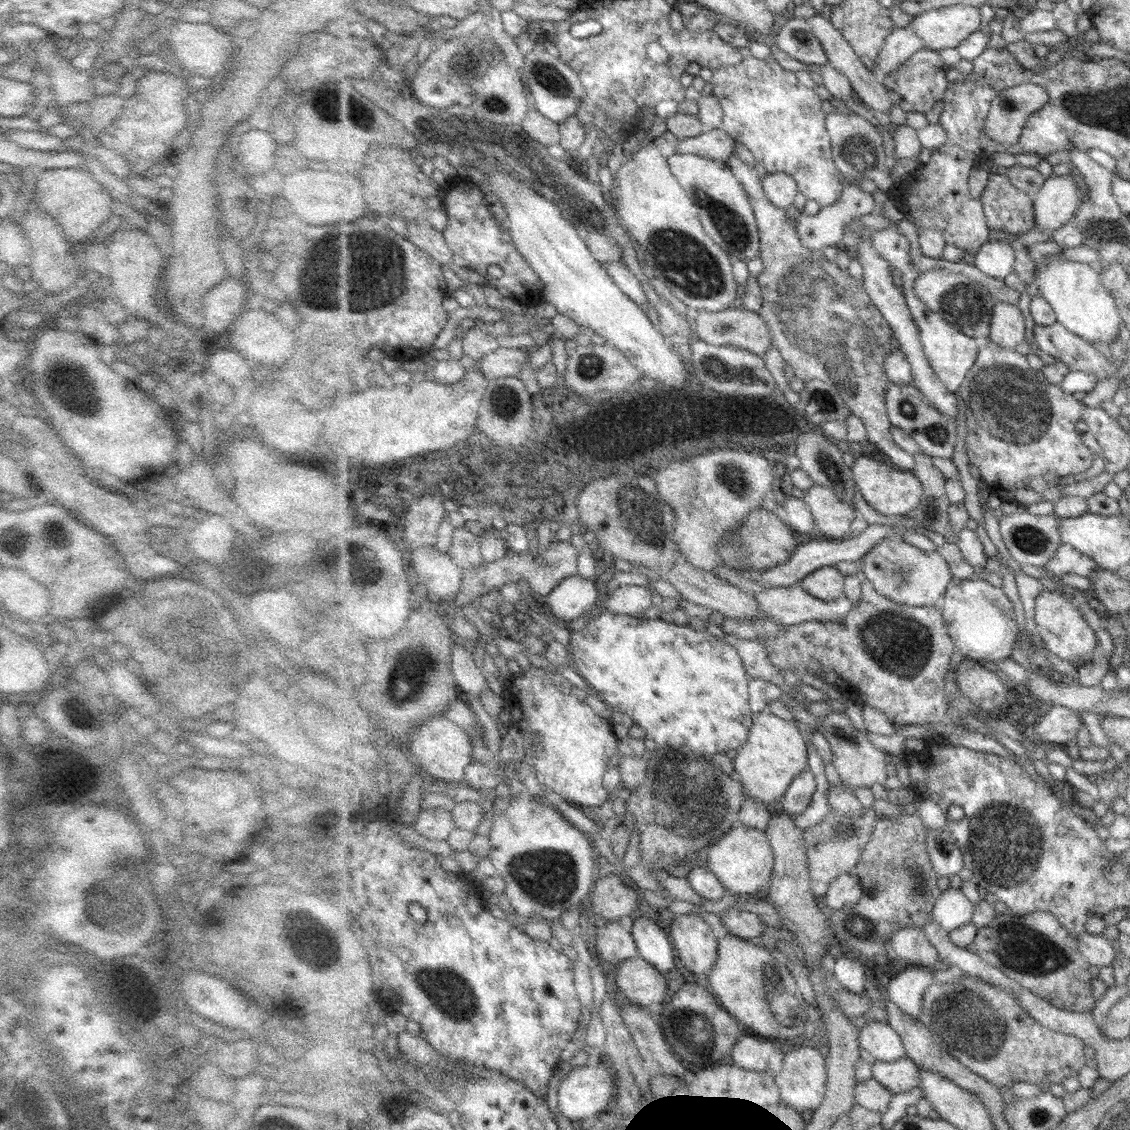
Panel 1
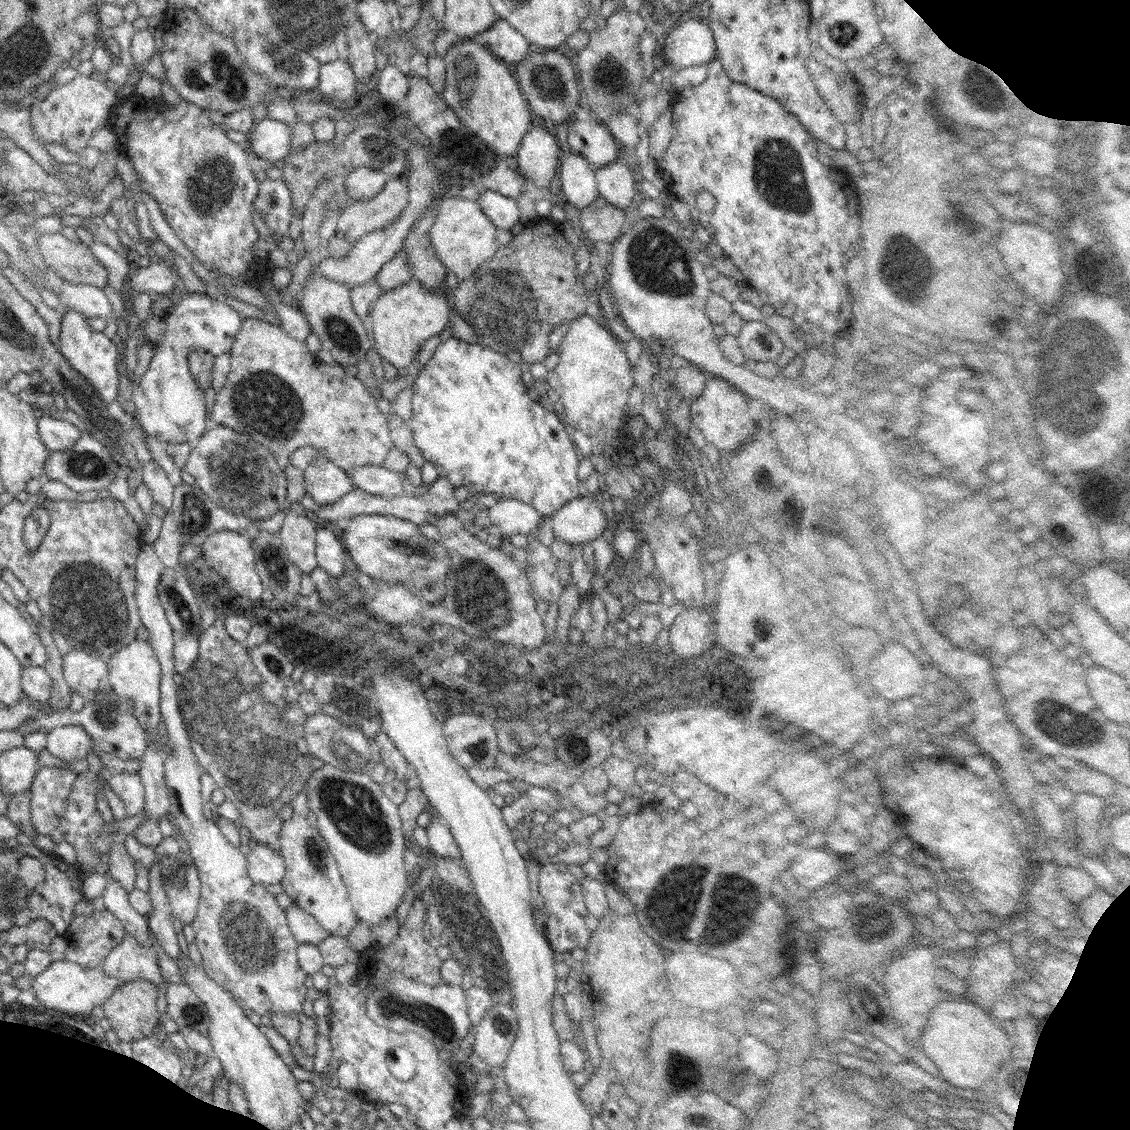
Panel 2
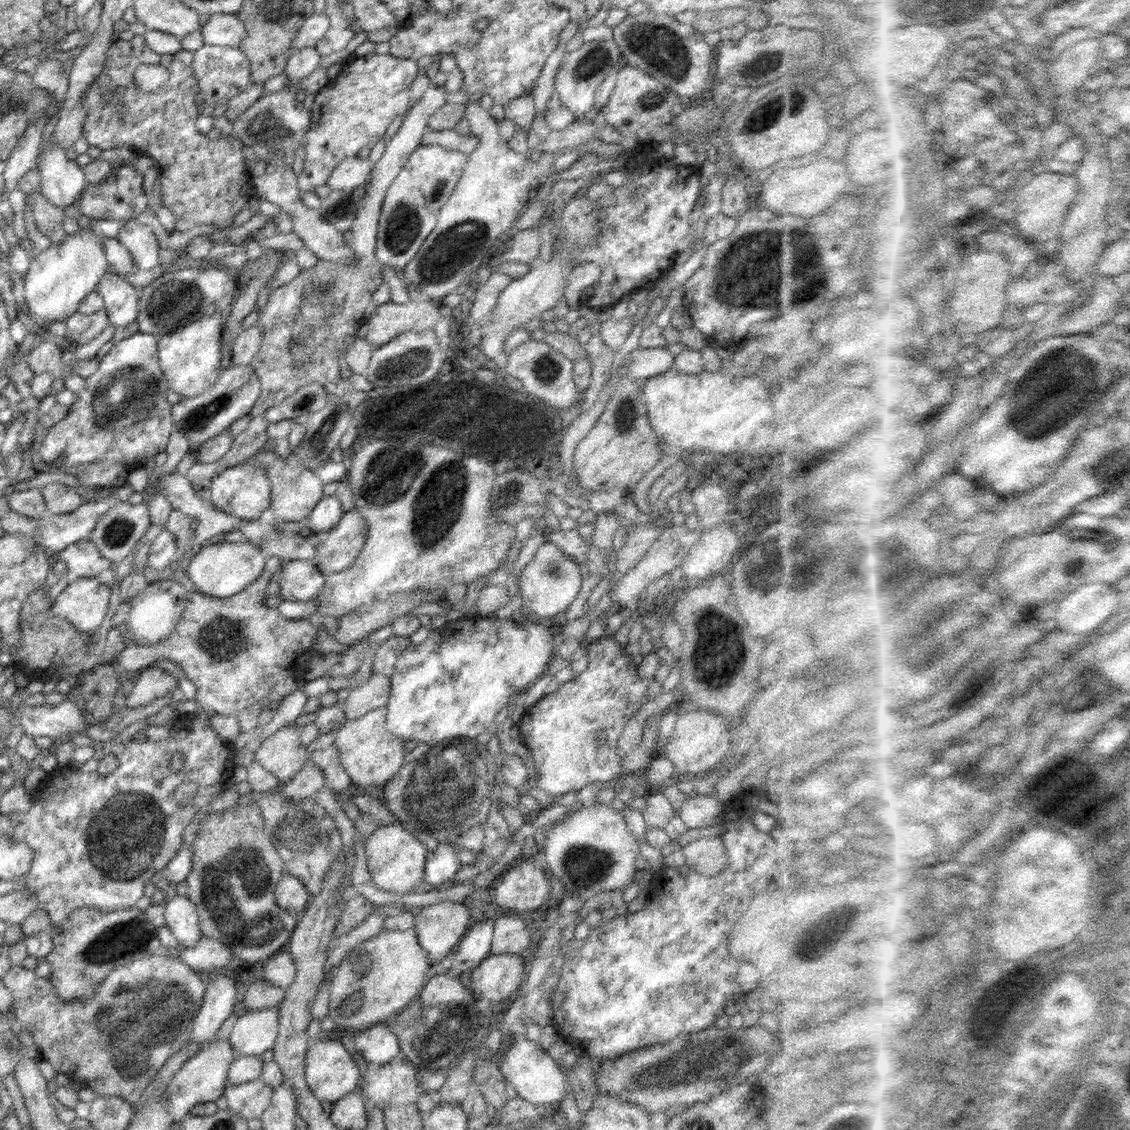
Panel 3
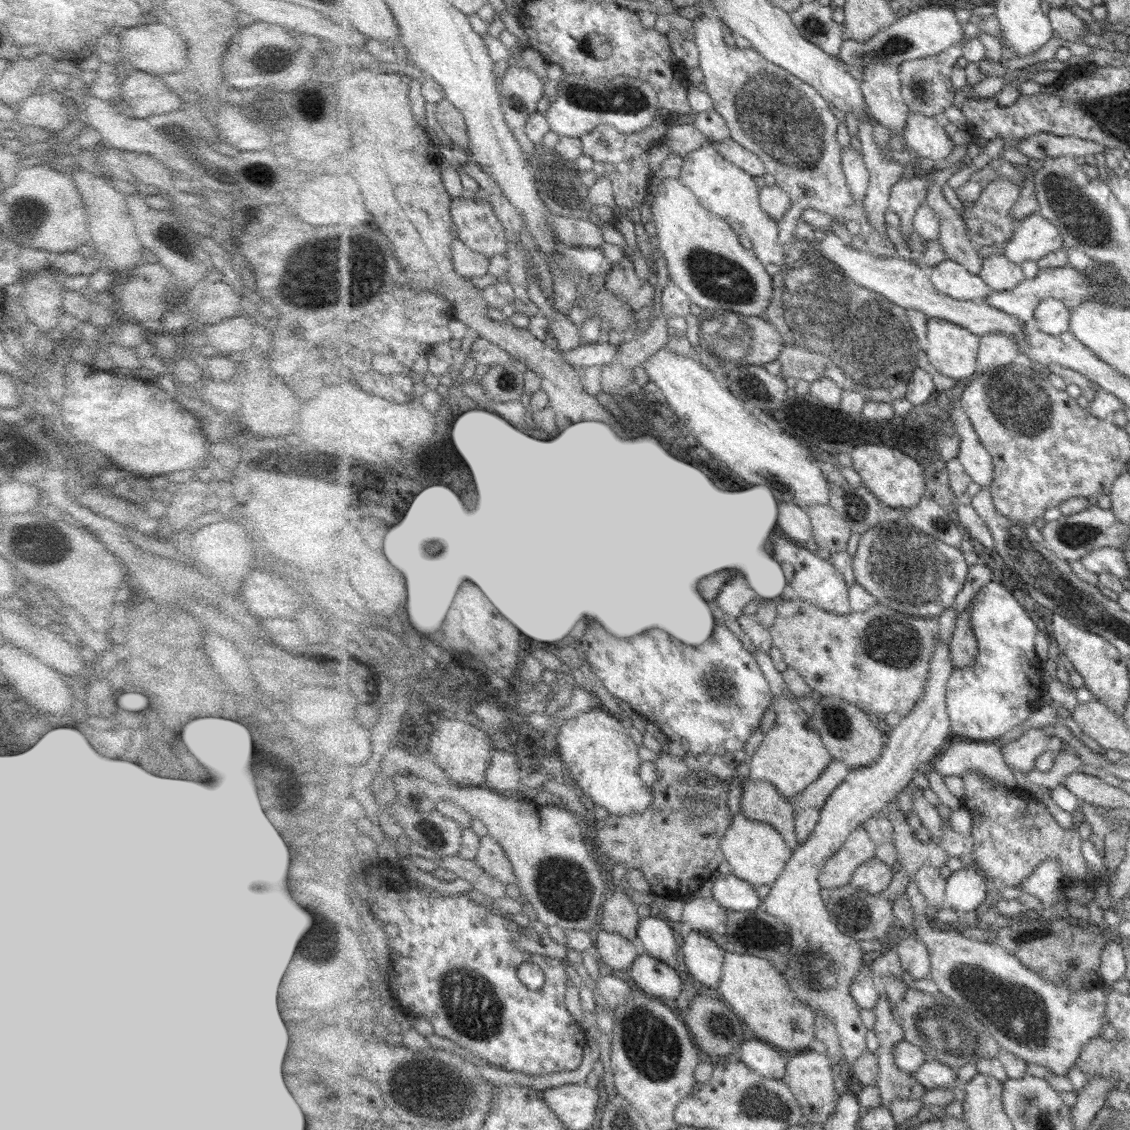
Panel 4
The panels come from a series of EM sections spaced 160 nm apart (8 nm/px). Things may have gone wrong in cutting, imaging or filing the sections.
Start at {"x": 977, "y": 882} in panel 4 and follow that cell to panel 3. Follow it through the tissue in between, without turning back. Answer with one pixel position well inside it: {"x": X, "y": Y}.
{"x": 180, "y": 916}

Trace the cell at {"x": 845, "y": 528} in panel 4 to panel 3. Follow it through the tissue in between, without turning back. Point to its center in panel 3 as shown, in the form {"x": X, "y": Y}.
{"x": 293, "y": 491}

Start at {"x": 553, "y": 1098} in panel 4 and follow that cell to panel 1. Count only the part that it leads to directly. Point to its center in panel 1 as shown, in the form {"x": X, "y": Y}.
{"x": 587, "y": 1091}

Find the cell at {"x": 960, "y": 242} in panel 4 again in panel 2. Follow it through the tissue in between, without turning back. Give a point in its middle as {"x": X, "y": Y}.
{"x": 120, "y": 866}

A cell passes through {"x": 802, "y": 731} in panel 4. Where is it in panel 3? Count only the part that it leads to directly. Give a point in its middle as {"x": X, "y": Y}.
{"x": 369, "y": 756}

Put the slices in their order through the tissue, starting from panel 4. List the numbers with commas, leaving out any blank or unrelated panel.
4, 2, 1, 3

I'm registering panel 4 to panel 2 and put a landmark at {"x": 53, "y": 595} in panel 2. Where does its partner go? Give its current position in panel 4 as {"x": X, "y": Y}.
{"x": 1052, "y": 404}

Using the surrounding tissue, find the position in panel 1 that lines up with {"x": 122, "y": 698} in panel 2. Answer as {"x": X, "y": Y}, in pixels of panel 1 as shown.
{"x": 959, "y": 322}

